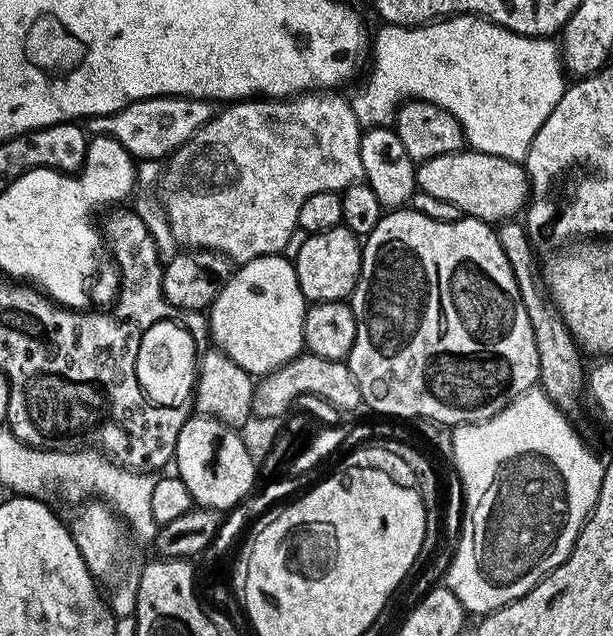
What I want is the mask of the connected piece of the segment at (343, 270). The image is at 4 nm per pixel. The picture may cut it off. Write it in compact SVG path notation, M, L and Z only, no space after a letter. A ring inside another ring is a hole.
M337 226L328 232L309 235L293 264L307 303L341 302L353 295L358 283L362 271L362 242L348 227Z

